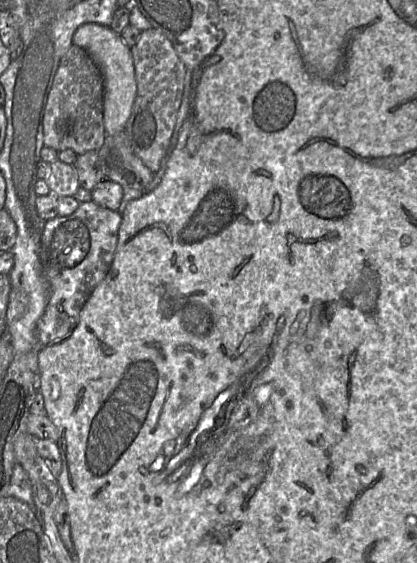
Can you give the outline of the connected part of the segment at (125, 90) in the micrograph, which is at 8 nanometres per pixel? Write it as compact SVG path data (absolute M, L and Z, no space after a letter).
M95 23L79 26L72 38L73 44L84 49L97 65L103 78L103 120L107 135L124 131L131 115L137 93L137 82L131 49L121 36L109 27Z

